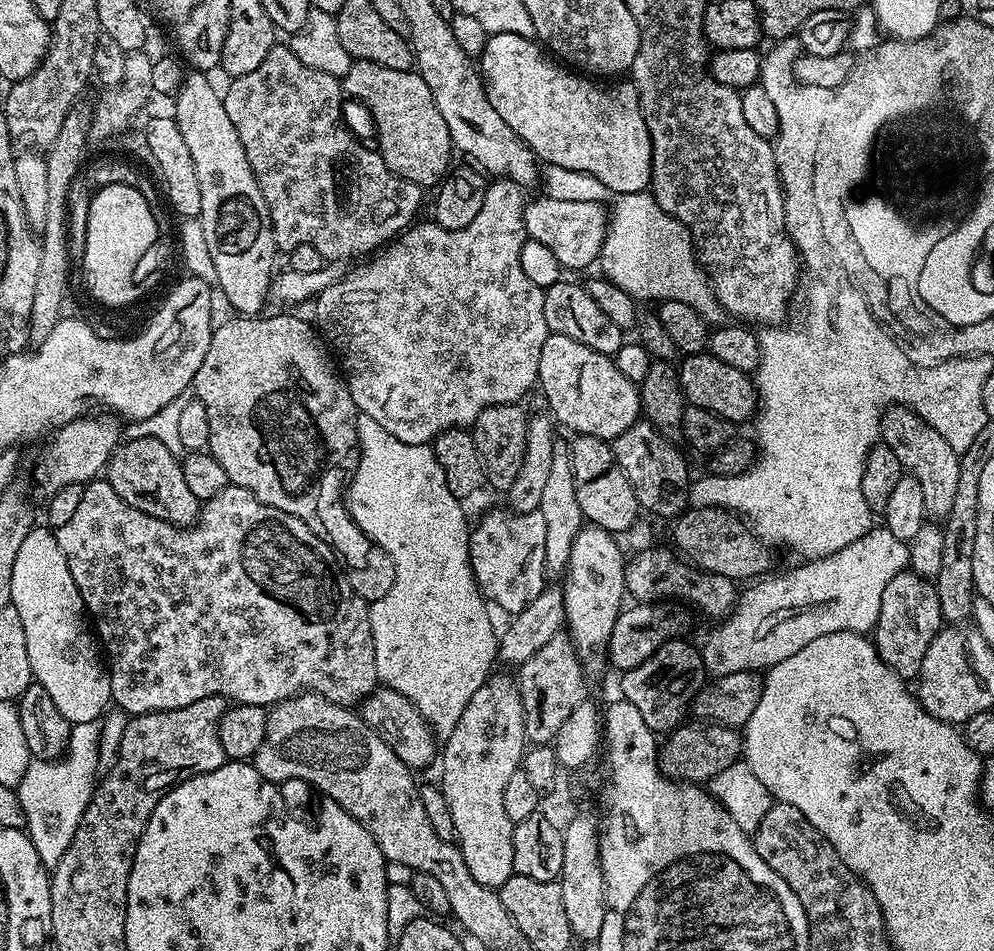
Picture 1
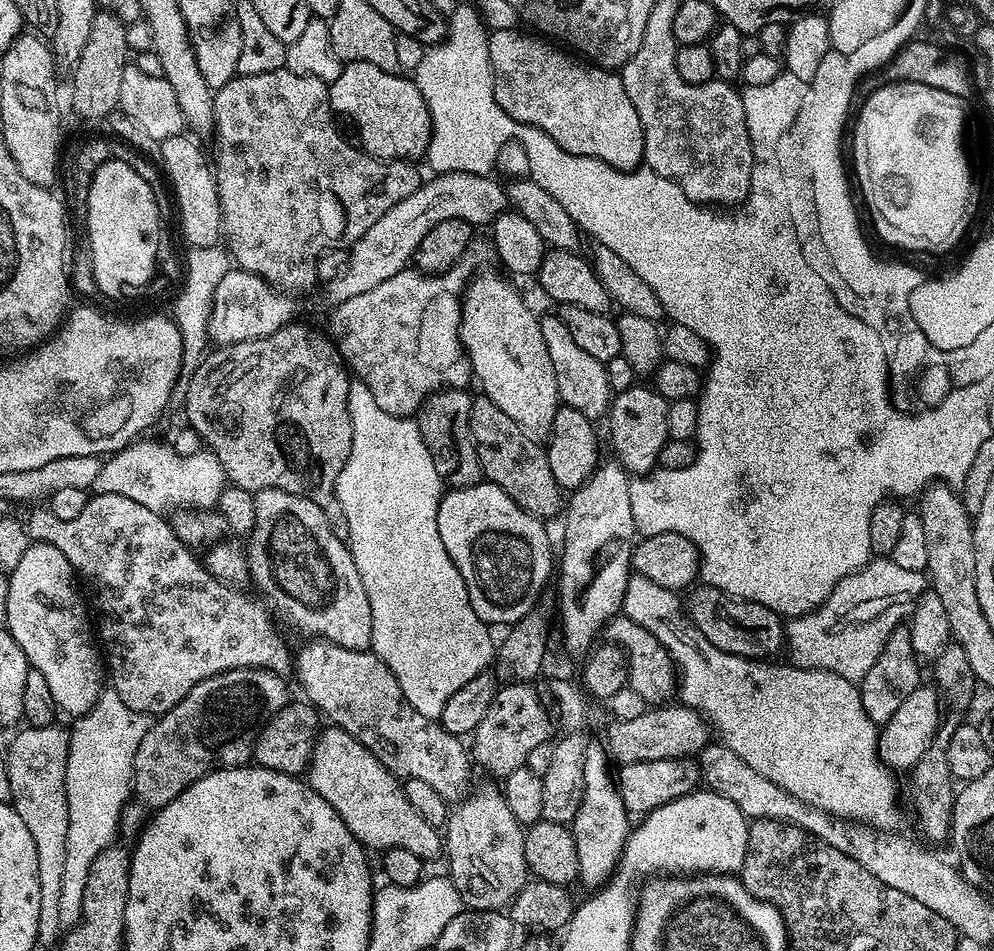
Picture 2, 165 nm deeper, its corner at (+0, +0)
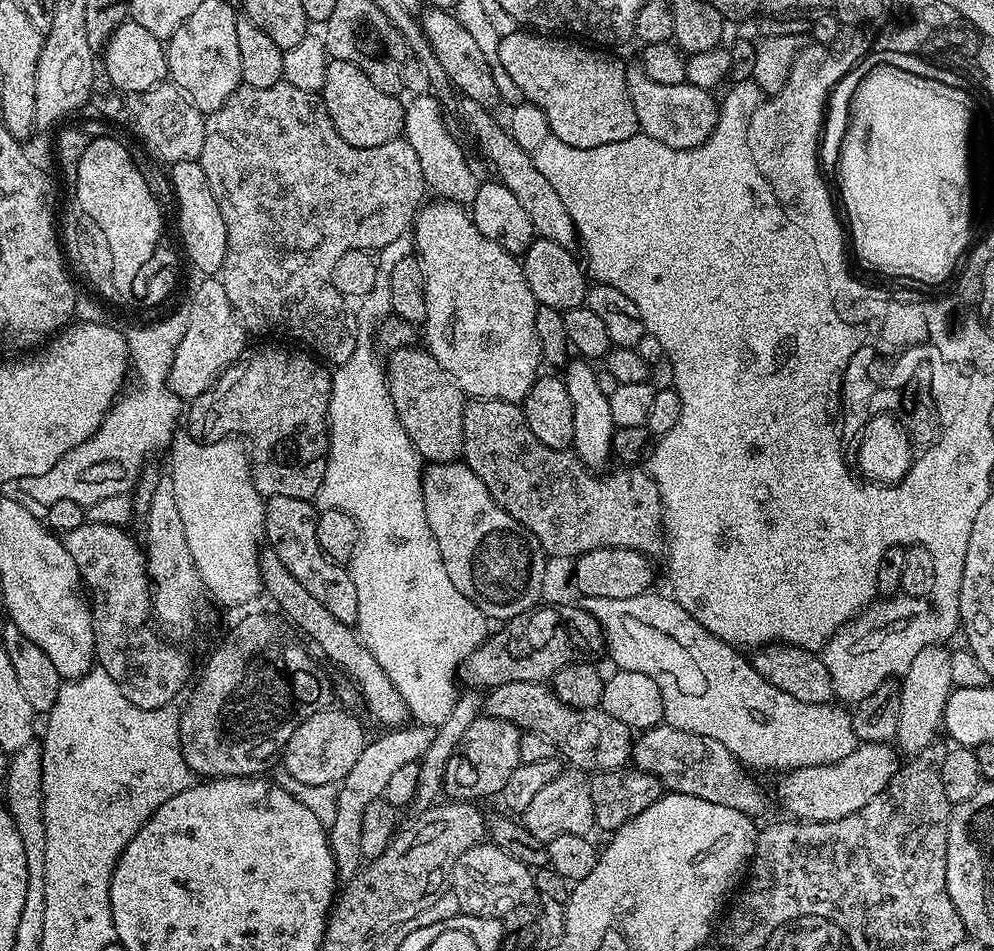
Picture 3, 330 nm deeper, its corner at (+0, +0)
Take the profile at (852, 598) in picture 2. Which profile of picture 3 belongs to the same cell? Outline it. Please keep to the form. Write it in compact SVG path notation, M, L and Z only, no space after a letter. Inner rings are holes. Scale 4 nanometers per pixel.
M936 575L934 591L927 598L897 594L877 599L855 620L836 631L822 649L835 699L848 706L860 704L862 698L870 698L882 682L903 677L904 672L910 670L910 662L914 662L926 646L943 645L955 632L957 635L960 627L960 594L945 576Z

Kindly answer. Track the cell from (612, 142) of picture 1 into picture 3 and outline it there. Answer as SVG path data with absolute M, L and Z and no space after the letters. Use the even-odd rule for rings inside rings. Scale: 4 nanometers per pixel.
M532 30L501 36L494 48L499 71L512 79L527 103L546 114L549 133L575 148L606 146L640 132L638 114L634 114L634 102L628 93L628 68L612 56L572 38L553 38Z

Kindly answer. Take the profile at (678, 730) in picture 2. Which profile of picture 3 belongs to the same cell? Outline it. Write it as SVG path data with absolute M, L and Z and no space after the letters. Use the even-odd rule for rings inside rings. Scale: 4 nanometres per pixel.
M506 682L502 686L491 689L484 696L483 715L502 718L506 722L510 722L515 728L526 732L546 734L546 738L550 738L550 742L556 747L557 753L565 761L568 759L572 763L569 765L573 769L583 770L588 774L612 772L616 768L625 767L632 758L634 732L633 729L626 726L626 722L618 722L618 718L610 718L610 714L606 714L601 707L571 708L566 706L566 702L562 702L558 698L558 694L552 691L551 687L544 682L539 684L534 682Z

